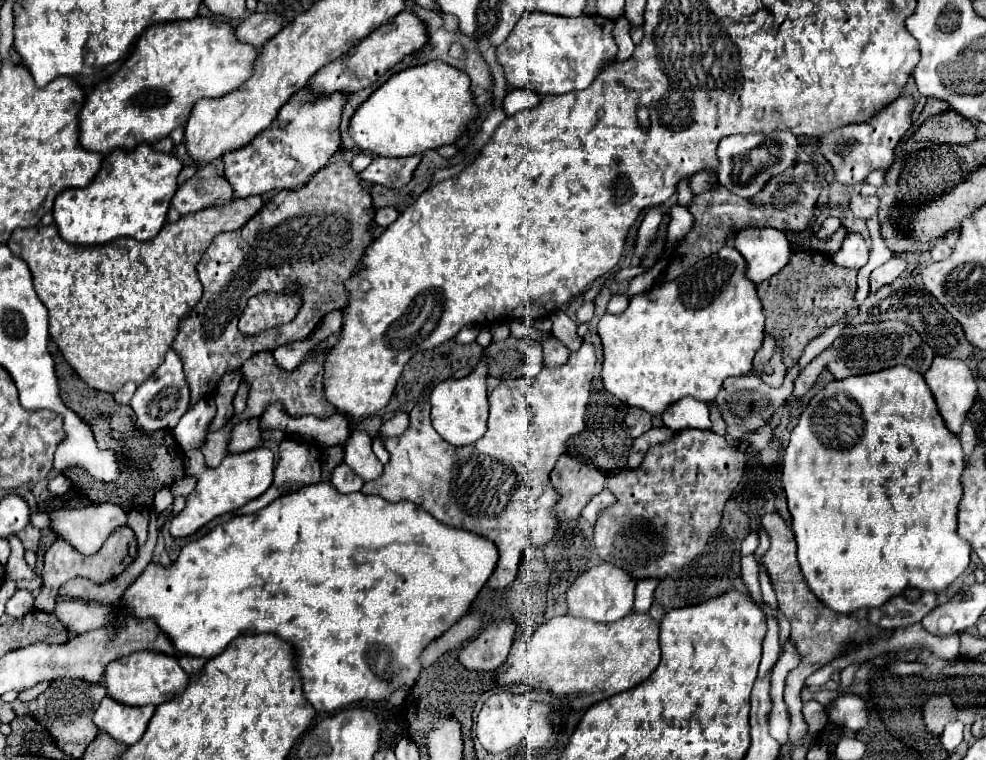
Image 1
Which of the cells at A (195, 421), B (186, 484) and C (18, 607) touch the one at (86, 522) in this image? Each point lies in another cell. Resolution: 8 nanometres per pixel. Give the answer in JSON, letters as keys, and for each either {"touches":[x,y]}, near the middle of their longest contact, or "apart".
{"A":"apart","B":"apart","C":"apart"}

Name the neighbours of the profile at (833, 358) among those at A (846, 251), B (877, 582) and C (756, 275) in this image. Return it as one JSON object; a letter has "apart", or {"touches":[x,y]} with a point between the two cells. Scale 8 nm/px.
{"A":"apart","B":{"touches":[881,370]},"C":"apart"}

